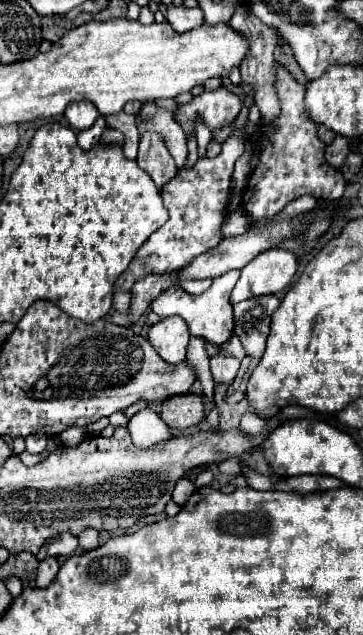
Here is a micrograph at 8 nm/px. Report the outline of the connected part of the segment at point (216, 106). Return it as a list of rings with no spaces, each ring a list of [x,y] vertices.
[[[220,87],[218,91],[212,91],[212,93],[204,91],[200,97],[194,97],[192,103],[182,105],[176,113],[176,121],[182,125],[186,135],[194,133],[196,117],[202,117],[208,123],[208,127],[214,131],[234,121],[240,107],[242,107],[242,101],[236,95],[228,93],[224,87]]]

